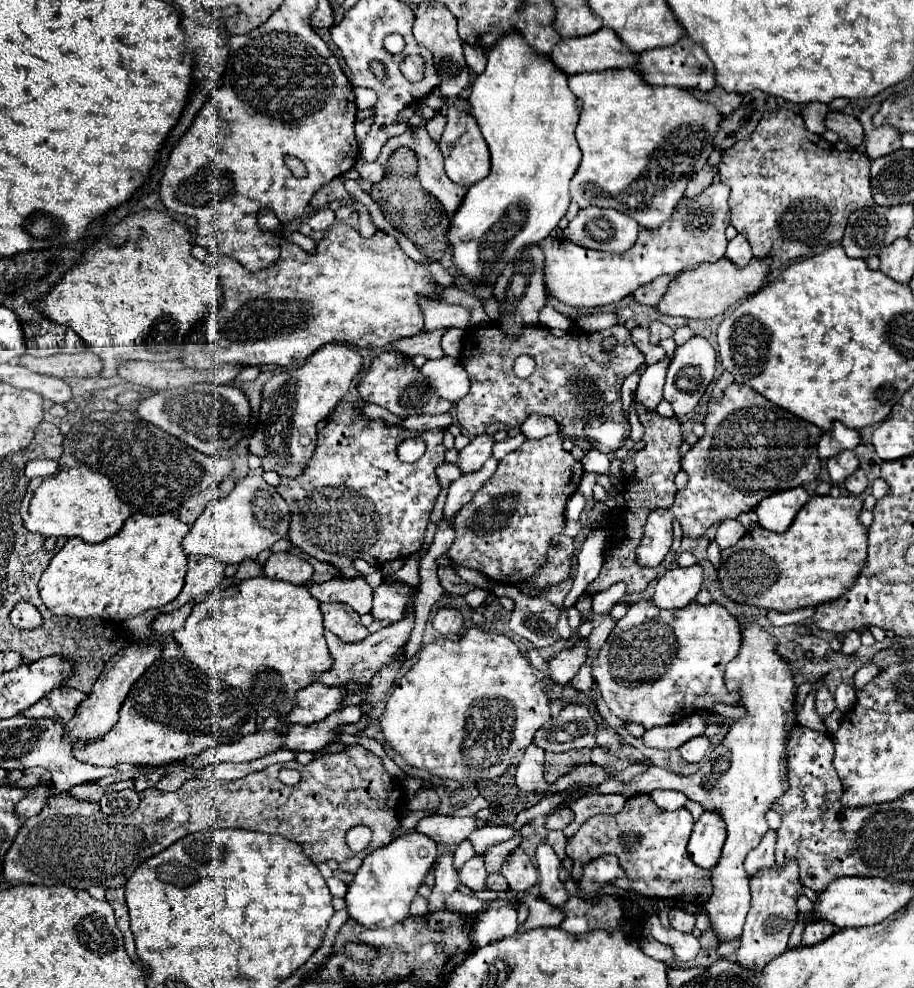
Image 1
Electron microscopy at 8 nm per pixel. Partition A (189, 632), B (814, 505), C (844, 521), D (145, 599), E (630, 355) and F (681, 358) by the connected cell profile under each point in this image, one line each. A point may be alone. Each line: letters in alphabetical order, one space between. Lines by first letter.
A
B C
D
E
F

